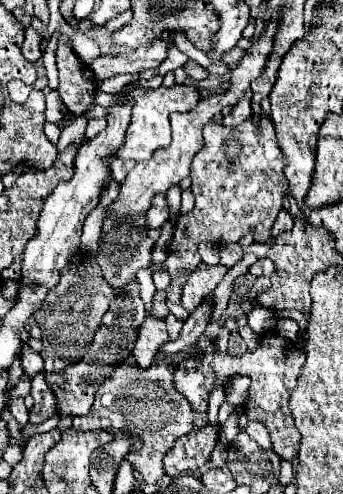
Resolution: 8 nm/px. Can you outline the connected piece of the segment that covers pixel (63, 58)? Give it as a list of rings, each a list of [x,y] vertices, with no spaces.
[[[61,43],[55,51],[57,69],[59,69],[59,95],[71,115],[83,115],[93,104],[97,91],[93,71],[81,63],[73,49]]]

